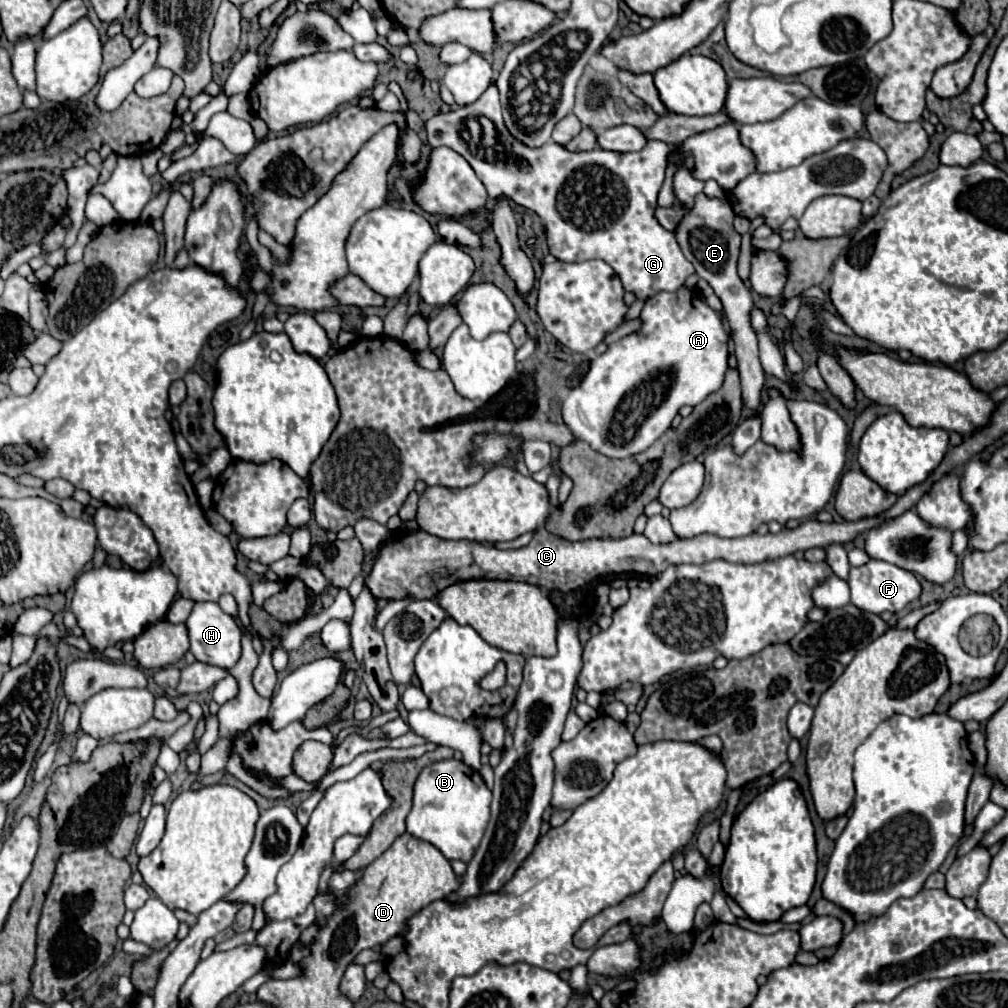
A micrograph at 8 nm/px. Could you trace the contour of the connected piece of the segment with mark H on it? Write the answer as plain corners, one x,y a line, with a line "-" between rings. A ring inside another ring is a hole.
197,602
191,616
187,618
187,630
191,640
191,654
205,664
231,670
241,658
241,630
235,620
225,614
217,602

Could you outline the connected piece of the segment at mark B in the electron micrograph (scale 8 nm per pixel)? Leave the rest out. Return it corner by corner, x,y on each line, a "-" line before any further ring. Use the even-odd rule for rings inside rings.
441,760
425,766
413,786
413,808
407,816
407,832
415,838
431,842
447,860
469,862
485,824
489,822
491,790
485,786
479,772
459,760

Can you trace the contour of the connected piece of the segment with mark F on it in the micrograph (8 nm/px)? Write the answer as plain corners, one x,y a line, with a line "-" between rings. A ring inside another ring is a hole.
869,560
865,566
851,568
849,574
849,588
851,588
851,604
865,612
901,612
909,602
921,596
921,584
913,572
905,572
905,568
897,568
895,564
883,560

